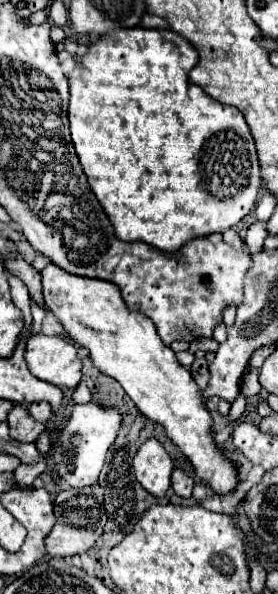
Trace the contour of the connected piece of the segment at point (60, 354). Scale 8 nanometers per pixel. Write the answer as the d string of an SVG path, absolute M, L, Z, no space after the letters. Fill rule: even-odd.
M35 333L27 341L25 359L35 377L61 389L75 389L81 381L77 347L67 339Z

